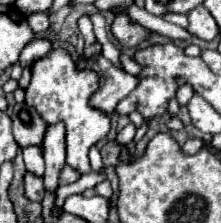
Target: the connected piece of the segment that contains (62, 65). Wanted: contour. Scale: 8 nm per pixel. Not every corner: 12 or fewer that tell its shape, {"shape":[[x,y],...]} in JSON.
{"shape":[[66,50],[30,70],[26,104],[66,124],[66,164],[90,174],[88,150],[110,118],[88,104],[98,74]]}

